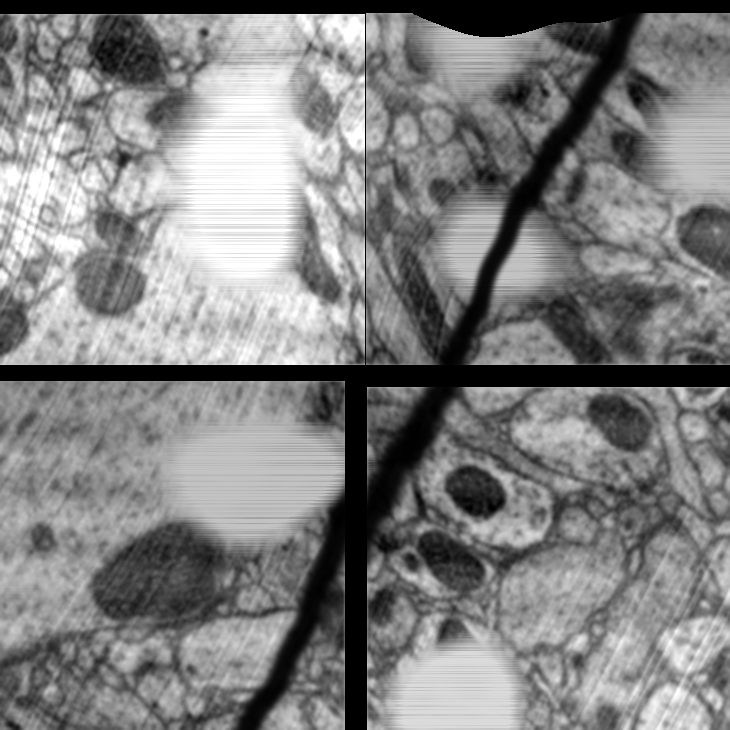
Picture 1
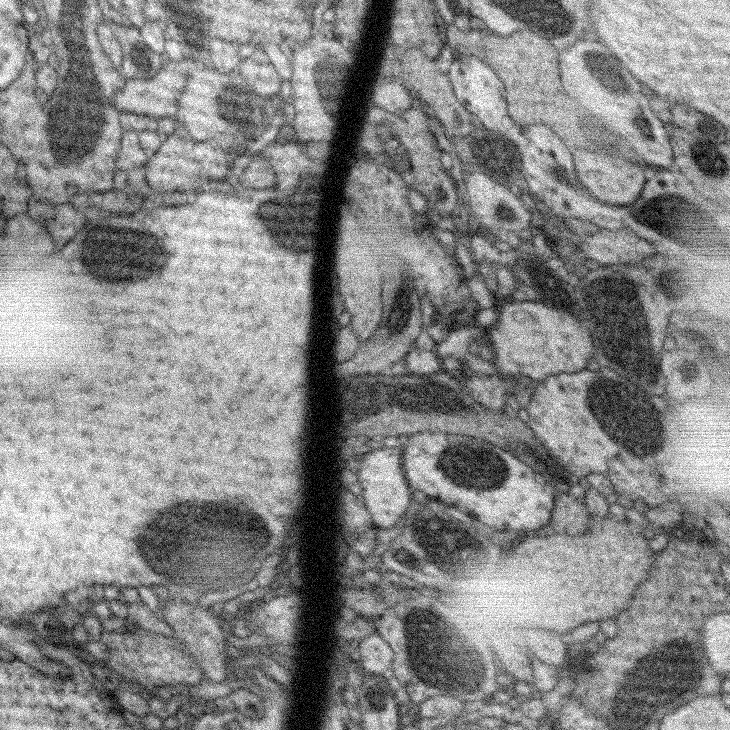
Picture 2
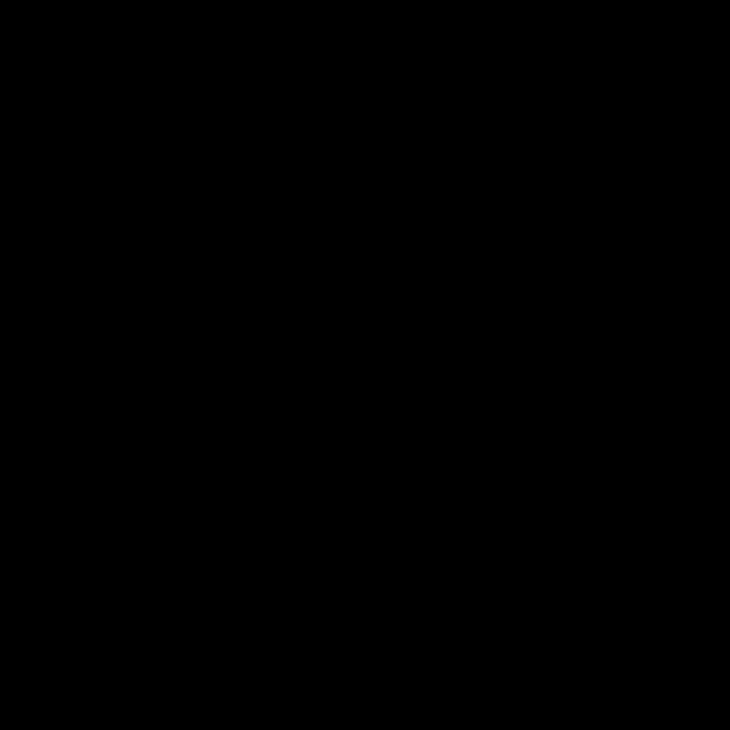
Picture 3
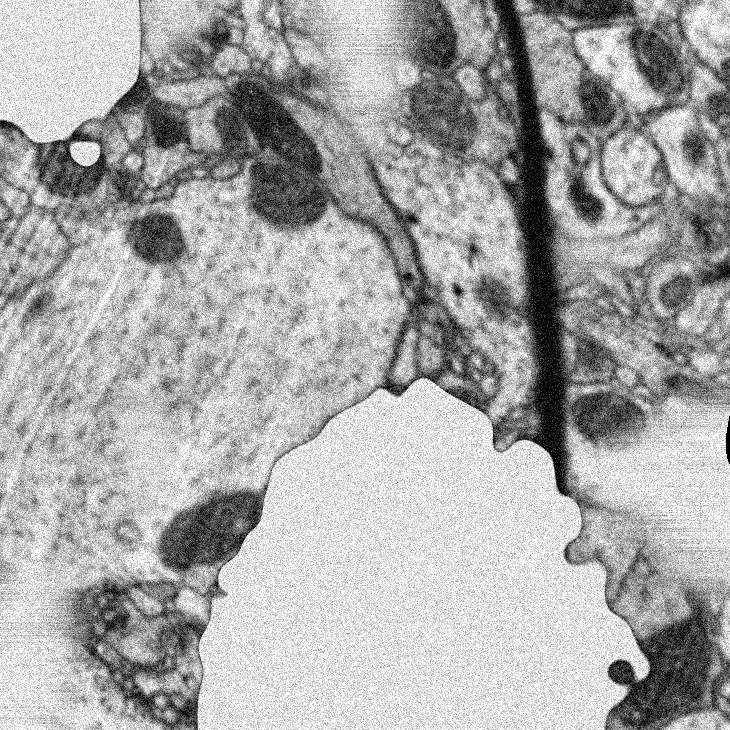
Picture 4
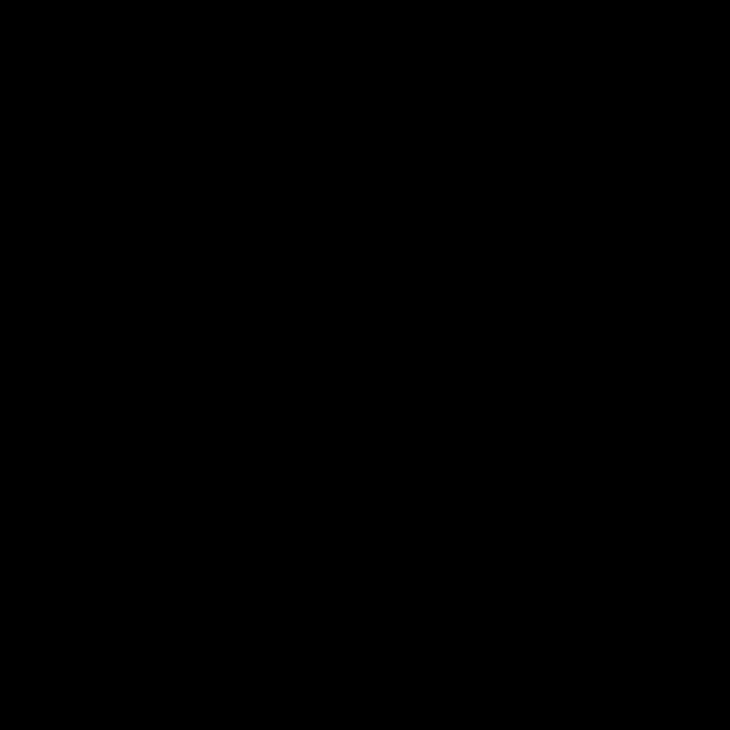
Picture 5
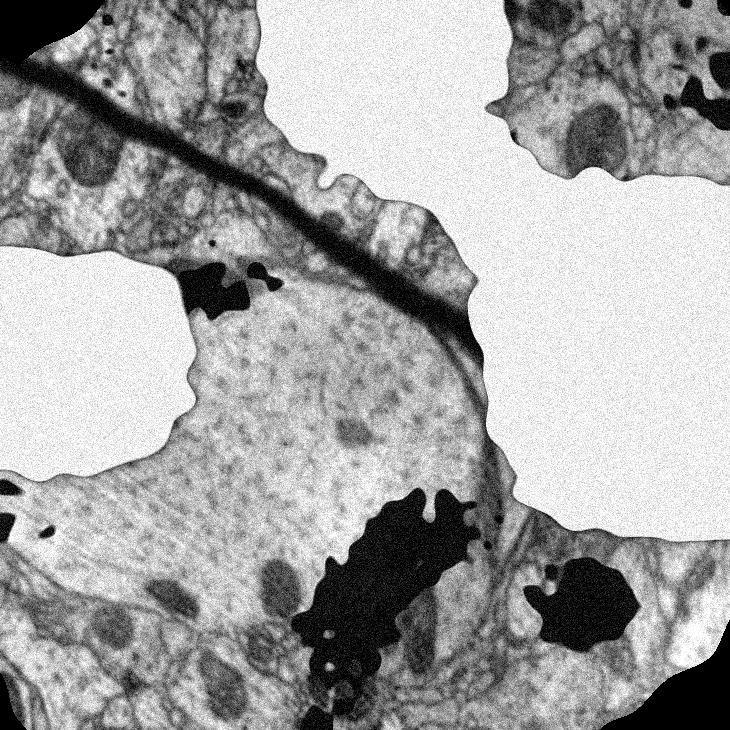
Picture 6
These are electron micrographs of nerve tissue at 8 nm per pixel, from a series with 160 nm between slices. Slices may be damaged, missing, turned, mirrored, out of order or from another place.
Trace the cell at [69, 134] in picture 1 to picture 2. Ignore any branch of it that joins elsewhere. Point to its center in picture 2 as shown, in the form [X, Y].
[159, 99]

